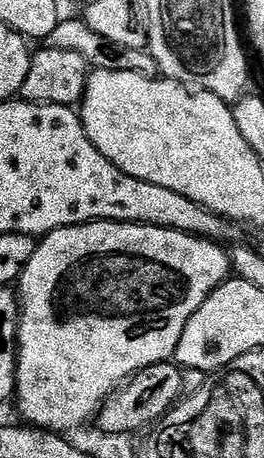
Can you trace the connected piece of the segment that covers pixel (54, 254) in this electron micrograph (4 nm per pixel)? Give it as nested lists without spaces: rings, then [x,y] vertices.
[[[85,222],[83,226],[69,226],[68,228],[60,228],[53,230],[51,234],[45,235],[35,245],[34,255],[32,260],[28,260],[28,264],[22,269],[22,276],[16,283],[16,293],[18,295],[18,304],[20,313],[18,315],[18,385],[16,387],[16,403],[18,402],[18,410],[22,413],[21,421],[29,424],[31,427],[40,430],[49,430],[51,432],[70,432],[66,430],[78,430],[81,426],[86,426],[95,421],[98,416],[98,411],[101,410],[103,402],[122,385],[123,382],[134,377],[138,371],[155,366],[161,362],[169,362],[175,357],[177,352],[177,344],[180,343],[181,334],[184,332],[185,325],[188,324],[192,316],[200,308],[209,296],[219,285],[226,279],[229,279],[232,274],[229,253],[219,243],[209,238],[199,238],[197,234],[185,234],[179,230],[169,230],[163,226],[143,226],[136,222]]]

